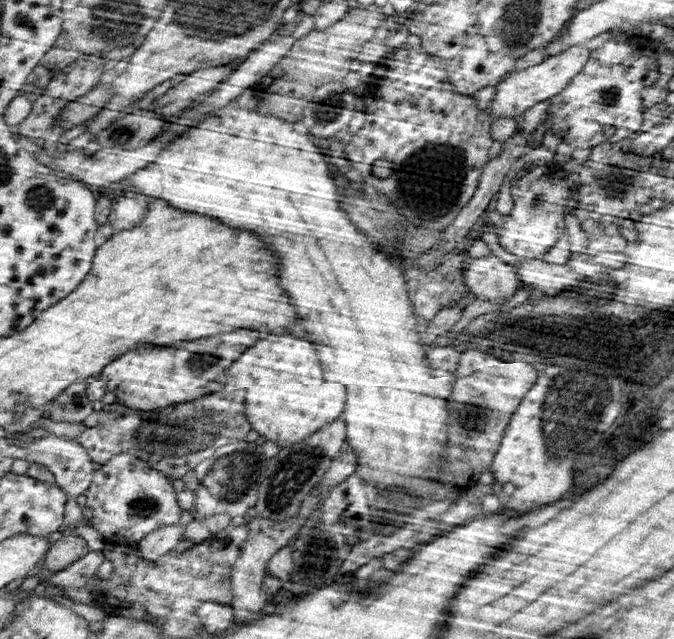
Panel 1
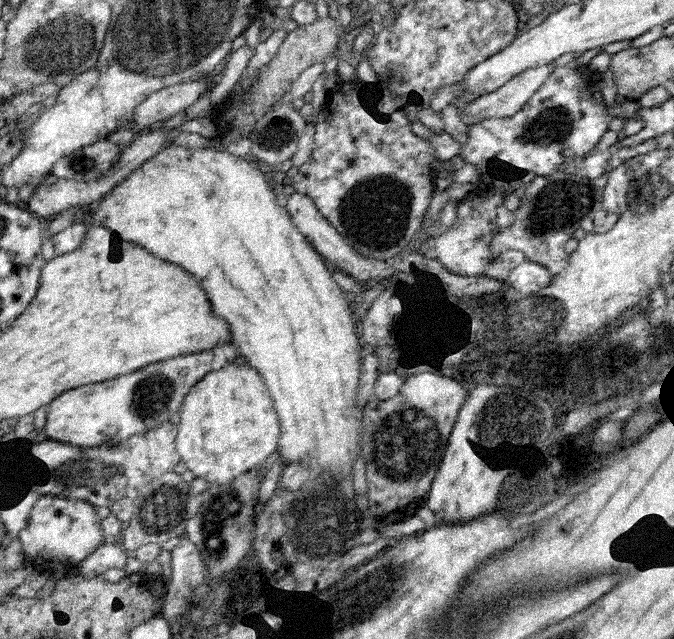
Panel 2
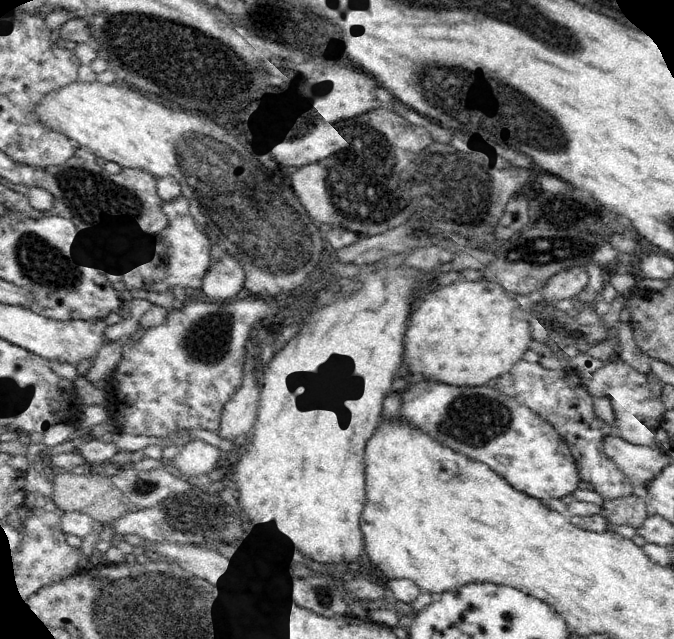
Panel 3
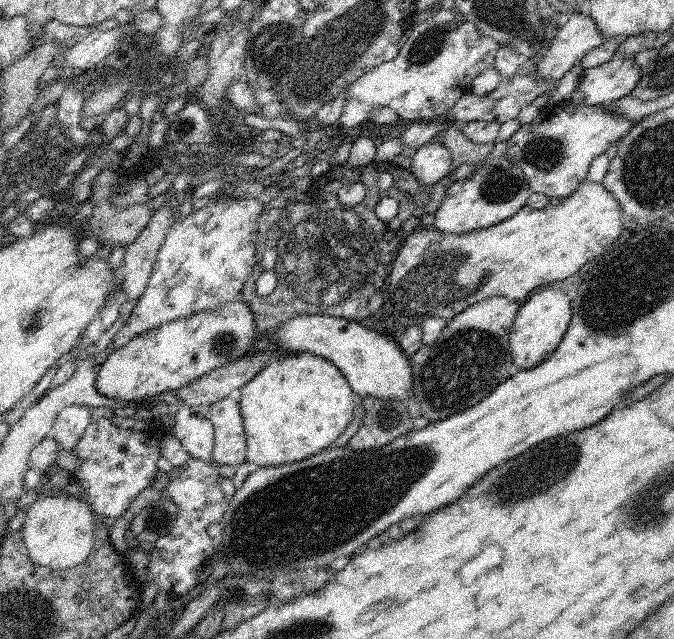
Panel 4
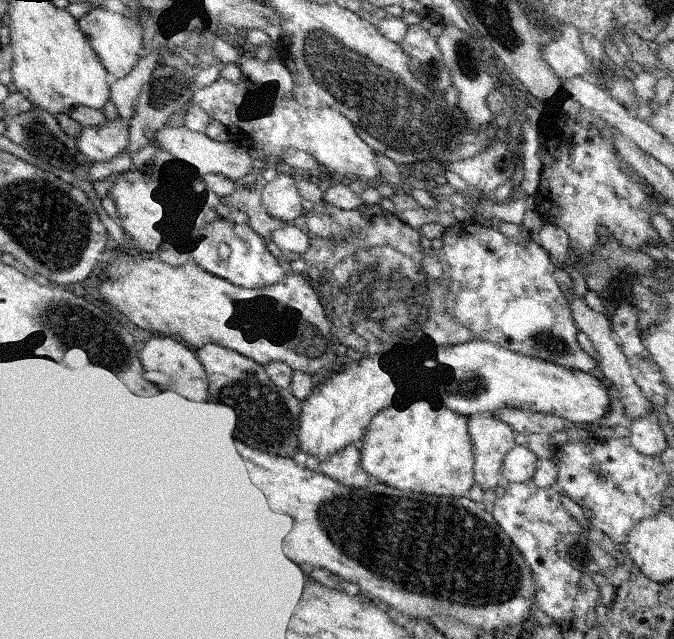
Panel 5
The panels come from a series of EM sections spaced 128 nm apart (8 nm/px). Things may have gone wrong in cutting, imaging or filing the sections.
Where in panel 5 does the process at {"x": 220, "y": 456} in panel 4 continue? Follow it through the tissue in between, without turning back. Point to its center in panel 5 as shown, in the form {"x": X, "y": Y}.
{"x": 491, "y": 440}

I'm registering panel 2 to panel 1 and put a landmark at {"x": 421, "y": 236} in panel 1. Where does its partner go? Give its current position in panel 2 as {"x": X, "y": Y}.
{"x": 372, "y": 261}

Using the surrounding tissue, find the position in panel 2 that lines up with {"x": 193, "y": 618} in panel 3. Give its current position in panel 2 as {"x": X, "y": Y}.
{"x": 152, "y": 50}

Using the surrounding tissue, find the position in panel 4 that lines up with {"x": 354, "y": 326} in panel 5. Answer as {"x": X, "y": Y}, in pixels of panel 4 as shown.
{"x": 360, "y": 283}

